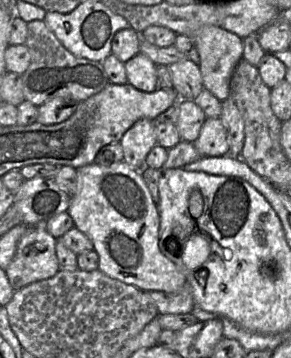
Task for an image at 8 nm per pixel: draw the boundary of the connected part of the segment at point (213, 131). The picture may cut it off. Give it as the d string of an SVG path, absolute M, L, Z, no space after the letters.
M206 118L194 147L202 157L218 157L229 154L226 129L220 118Z

